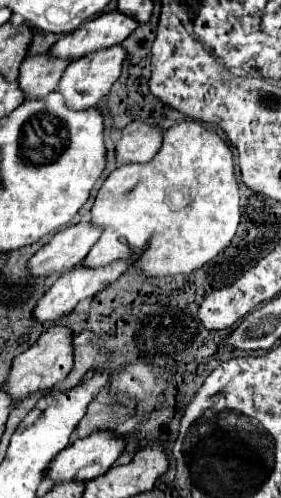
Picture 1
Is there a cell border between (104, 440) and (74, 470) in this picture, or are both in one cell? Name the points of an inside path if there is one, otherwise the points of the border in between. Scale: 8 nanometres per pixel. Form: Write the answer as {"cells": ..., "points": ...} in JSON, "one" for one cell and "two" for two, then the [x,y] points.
{"cells":"one","points":[[87,457]]}

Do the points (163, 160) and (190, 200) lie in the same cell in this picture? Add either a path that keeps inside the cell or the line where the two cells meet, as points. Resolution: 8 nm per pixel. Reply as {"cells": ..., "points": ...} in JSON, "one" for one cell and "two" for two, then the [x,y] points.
{"cells":"one","points":[[177,181]]}

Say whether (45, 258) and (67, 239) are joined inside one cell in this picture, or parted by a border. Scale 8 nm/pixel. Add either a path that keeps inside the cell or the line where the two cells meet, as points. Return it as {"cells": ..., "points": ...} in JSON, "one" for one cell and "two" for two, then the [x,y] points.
{"cells":"one","points":[[57,246]]}

